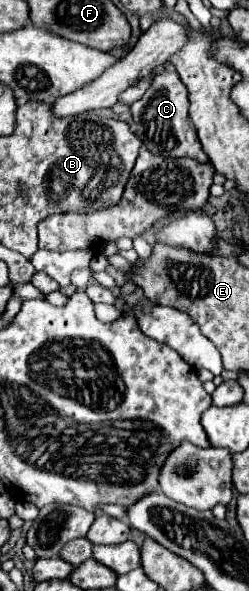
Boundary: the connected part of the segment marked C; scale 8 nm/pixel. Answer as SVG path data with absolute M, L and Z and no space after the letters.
M161 72L159 76L153 78L151 88L143 94L141 100L131 104L131 114L133 122L137 124L135 134L143 142L143 146L153 152L163 156L163 152L171 158L193 158L201 164L209 164L209 158L203 154L195 126L189 118L189 100L187 100L187 88L181 82L177 72Z

